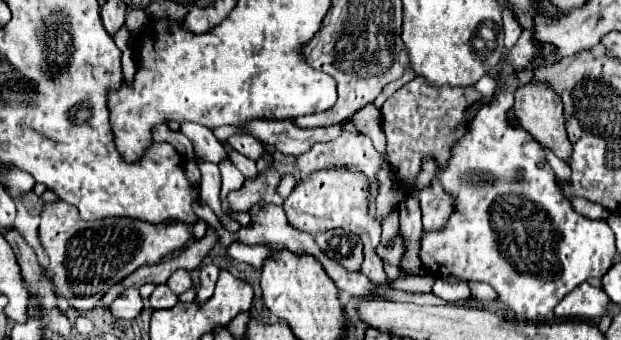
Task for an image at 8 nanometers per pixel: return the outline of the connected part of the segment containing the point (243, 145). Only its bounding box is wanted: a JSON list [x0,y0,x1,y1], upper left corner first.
[228,134,264,160]

